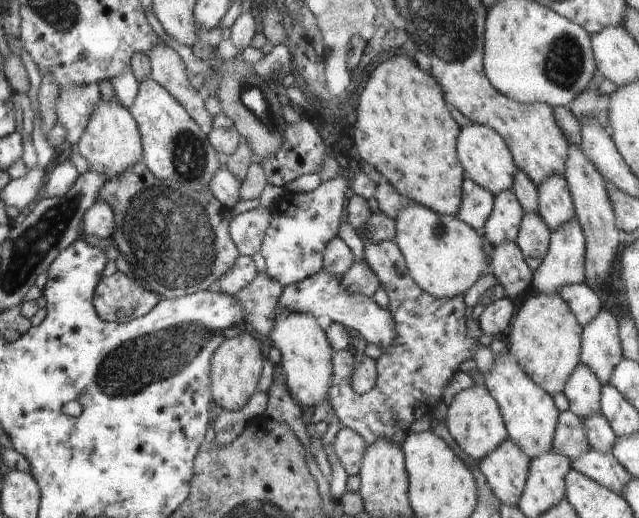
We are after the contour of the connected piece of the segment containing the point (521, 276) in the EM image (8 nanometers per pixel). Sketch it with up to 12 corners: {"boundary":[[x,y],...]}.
{"boundary":[[515,242],[493,249],[490,272],[508,298],[522,295],[533,272]]}

